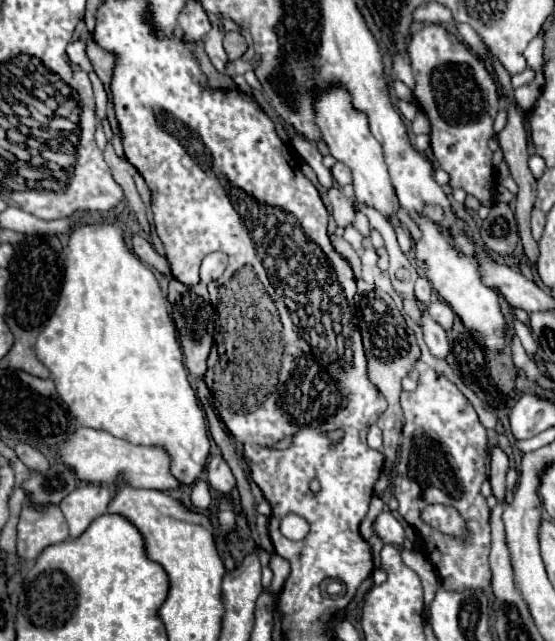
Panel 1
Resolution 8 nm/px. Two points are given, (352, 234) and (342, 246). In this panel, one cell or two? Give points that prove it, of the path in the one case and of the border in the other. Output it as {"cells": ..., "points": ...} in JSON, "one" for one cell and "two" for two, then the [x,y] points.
{"cells":"two","points":[[342,236],[345,240],[347,240],[347,242],[349,242],[349,244],[351,244],[351,246],[353,246],[353,248],[356,251],[360,253]]}

